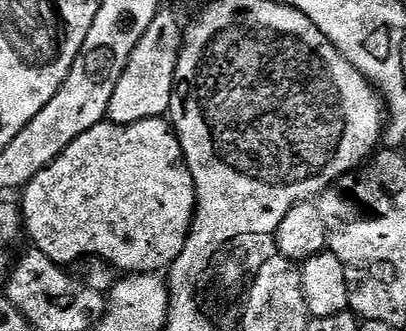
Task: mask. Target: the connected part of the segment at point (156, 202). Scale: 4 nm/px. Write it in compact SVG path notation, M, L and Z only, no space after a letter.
M165 117L140 120L127 126L118 126L115 122L107 120L96 124L96 128L88 128L88 132L84 132L76 140L72 140L72 144L68 144L68 148L64 148L64 152L59 158L52 160L52 164L48 164L48 168L41 170L25 186L22 196L20 209L25 233L28 238L30 234L31 240L34 241L33 245L44 256L48 256L56 263L67 264L66 262L74 262L77 258L84 257L85 254L95 254L96 257L111 262L116 269L122 270L118 272L129 272L130 274L162 272L173 264L176 256L180 256L180 252L184 248L186 237L190 235L190 226L194 223L194 208L198 201L194 191L192 172L186 163L182 145L178 143L178 136L174 132L173 125Z

